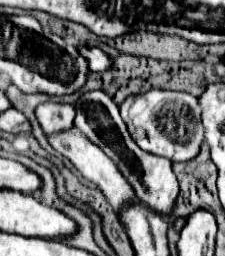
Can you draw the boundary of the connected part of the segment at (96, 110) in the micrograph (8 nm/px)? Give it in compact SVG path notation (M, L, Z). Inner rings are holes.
M100 90L84 92L76 102L74 126L90 142L100 146L104 150L104 154L108 154L108 158L112 158L112 162L116 162L116 166L122 172L122 176L126 178L126 182L134 188L140 204L144 204L146 208L154 210L156 214L160 214L164 218L168 218L172 214L176 198L178 198L178 190L180 190L178 180L172 170L172 162L168 162L168 158L154 156L154 154L142 150L140 146L136 146L136 142L132 142L132 136L128 134L128 130L120 118L118 106L112 102L112 98L108 98L108 94L100 92Z

